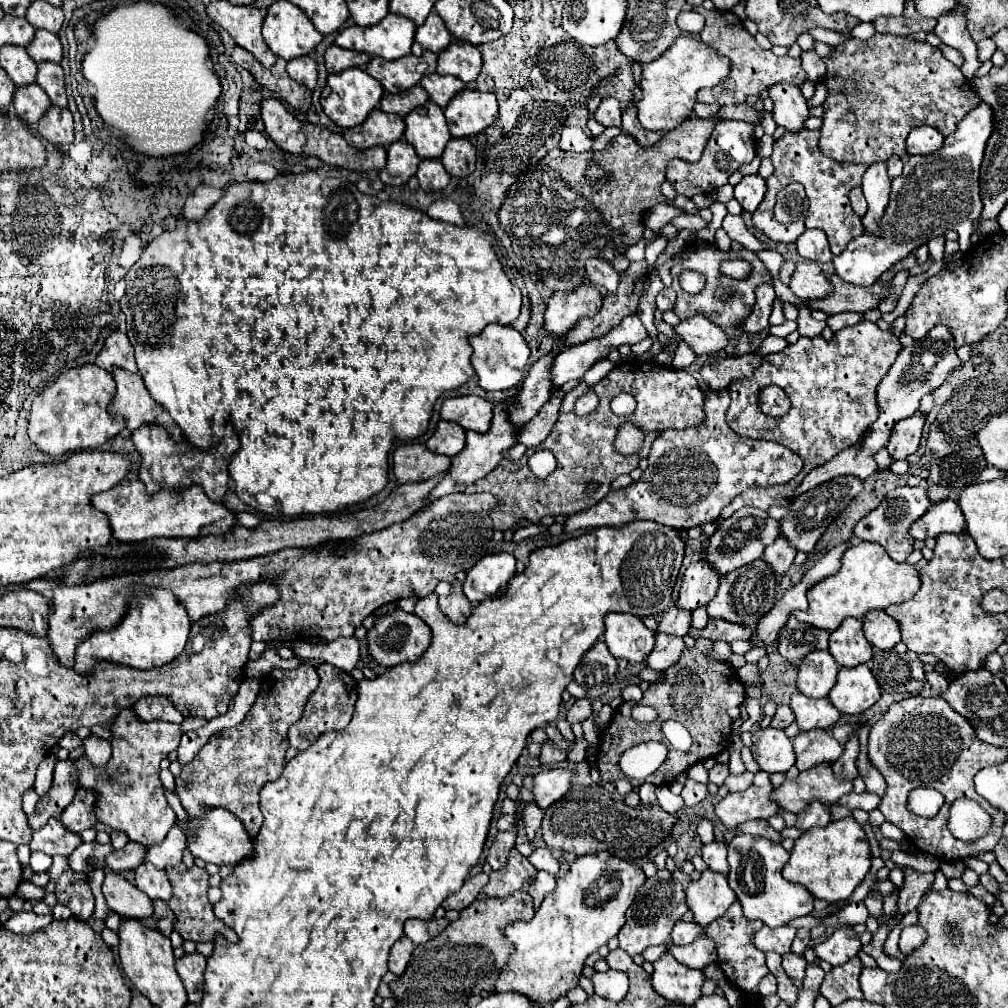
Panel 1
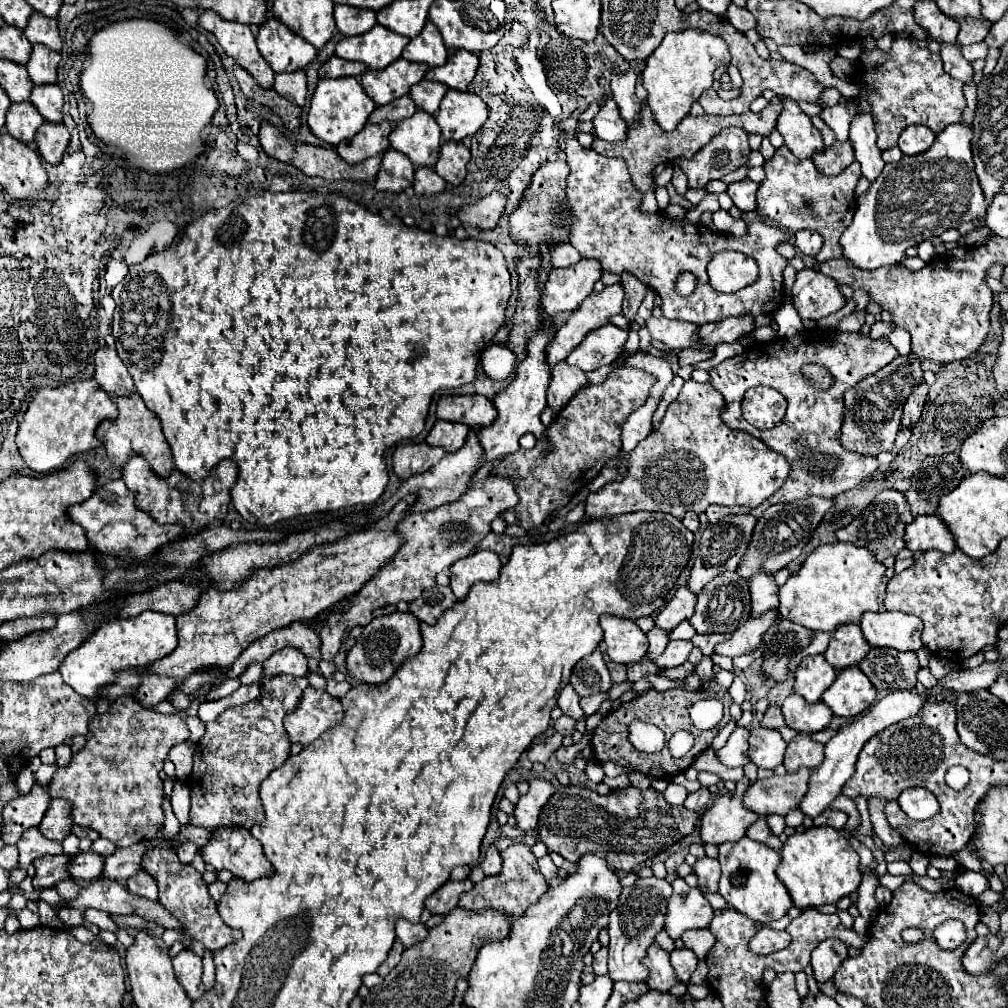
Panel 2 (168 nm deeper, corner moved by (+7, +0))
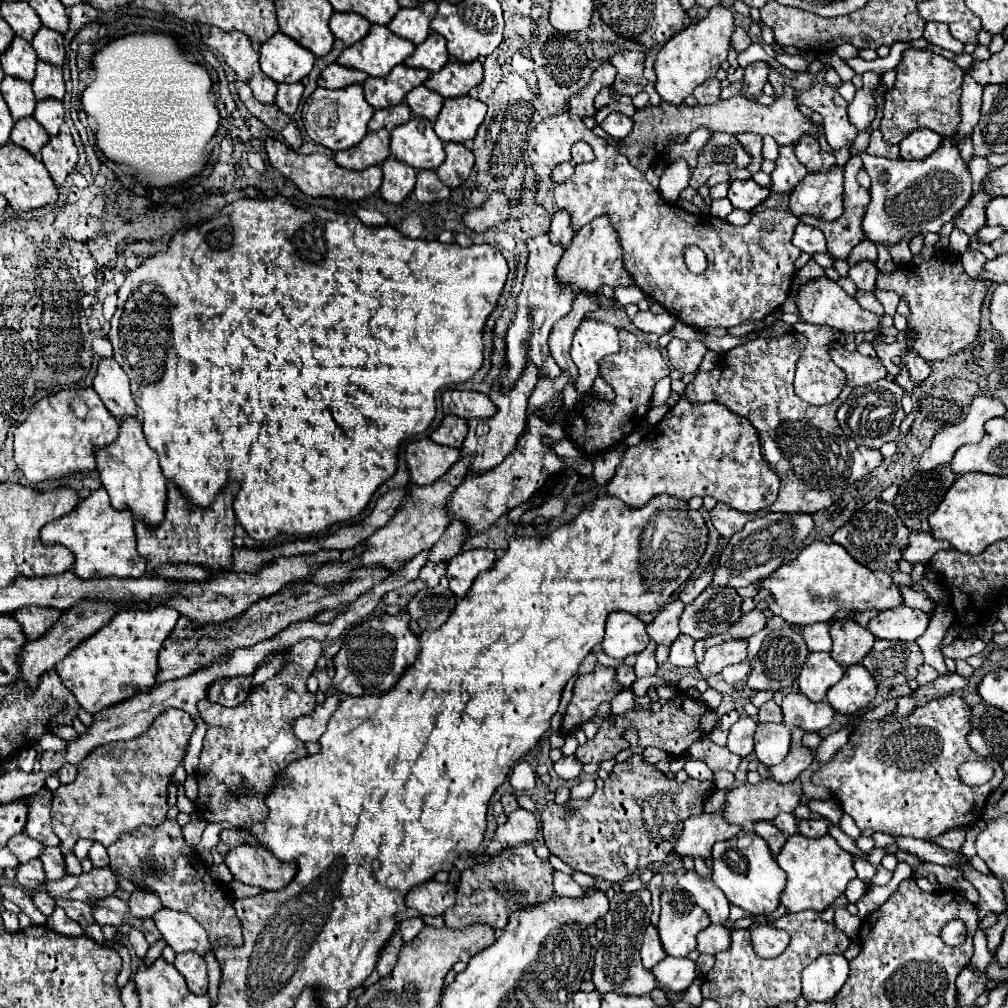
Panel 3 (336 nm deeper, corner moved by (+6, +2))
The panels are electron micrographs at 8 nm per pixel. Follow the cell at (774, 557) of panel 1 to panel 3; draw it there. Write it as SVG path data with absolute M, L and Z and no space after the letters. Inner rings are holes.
M771 598L759 602L759 608L755 608L753 612L743 614L743 616L729 628L727 636L729 636L729 638L735 638L735 640L745 640L745 638L757 634L759 630L763 630L765 624L767 624L767 618L765 618L763 612L765 612L765 608L767 608L769 604L771 604Z

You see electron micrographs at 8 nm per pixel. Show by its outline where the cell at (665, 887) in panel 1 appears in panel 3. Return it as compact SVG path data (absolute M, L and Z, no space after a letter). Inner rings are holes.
M641 888L631 894L619 892L609 900L609 912L603 916L607 924L605 938L597 950L593 968L593 984L595 990L599 990L601 994L615 992L625 996L645 996L655 988L655 978L649 976L649 970L643 968L639 956L643 932L649 926L651 912L651 892L647 888Z

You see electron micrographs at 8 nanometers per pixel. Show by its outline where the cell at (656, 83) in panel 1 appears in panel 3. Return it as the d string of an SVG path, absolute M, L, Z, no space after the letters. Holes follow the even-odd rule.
M717 6L711 8L705 18L701 18L695 24L689 24L679 34L675 34L667 44L663 44L655 62L655 74L657 74L655 88L659 96L669 104L681 104L699 84L715 76L715 72L727 60L733 28L735 24L731 10Z

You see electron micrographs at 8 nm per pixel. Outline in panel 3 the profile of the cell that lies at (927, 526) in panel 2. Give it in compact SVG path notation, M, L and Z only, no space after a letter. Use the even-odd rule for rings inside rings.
M911 532L909 546L903 550L903 560L909 562L909 564L923 564L923 566L927 566L935 552L949 550L949 548L951 548L949 542L939 542L931 534Z

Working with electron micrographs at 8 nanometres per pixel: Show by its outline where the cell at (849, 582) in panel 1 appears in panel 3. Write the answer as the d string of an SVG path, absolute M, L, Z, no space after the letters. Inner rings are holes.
M835 542L805 546L791 562L777 568L769 578L759 580L757 588L769 590L773 598L769 610L787 624L825 622L839 610L887 610L903 604L903 596L887 572L871 572Z

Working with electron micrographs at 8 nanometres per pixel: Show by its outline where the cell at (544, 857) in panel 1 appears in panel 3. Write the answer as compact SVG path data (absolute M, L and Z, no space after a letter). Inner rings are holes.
M555 872L553 886L555 886L555 896L559 896L559 898L581 898L581 896L585 896L585 890L571 876L567 876L563 872Z

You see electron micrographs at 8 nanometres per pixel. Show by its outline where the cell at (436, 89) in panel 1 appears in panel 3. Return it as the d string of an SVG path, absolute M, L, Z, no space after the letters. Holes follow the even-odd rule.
M417 86L407 94L407 104L415 116L423 116L433 122L441 112L443 96L433 90L427 90L425 86Z

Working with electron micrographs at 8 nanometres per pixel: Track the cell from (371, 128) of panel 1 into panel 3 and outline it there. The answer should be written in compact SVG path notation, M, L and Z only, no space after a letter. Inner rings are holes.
M381 128L379 132L367 132L367 136L349 150L335 154L335 162L347 170L365 170L373 164L383 164L389 158L389 132Z

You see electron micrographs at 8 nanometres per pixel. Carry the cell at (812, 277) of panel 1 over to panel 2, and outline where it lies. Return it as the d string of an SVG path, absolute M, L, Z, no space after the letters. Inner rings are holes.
M804 268L796 274L796 282L792 286L792 304L802 318L820 320L840 310L844 306L844 296L832 278L818 270Z

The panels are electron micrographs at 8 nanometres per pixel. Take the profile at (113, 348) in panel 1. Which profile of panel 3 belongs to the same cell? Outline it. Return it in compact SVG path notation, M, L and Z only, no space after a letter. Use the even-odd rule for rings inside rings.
M103 358L99 362L97 374L93 378L93 388L99 394L105 408L115 416L119 424L125 416L137 418L139 412L137 412L137 404L131 398L129 378L113 358Z

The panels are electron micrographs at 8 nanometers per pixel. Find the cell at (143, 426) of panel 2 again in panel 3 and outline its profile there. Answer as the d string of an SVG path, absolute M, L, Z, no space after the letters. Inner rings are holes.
M135 418L123 420L119 438L113 444L97 450L95 460L101 486L107 490L111 506L115 510L129 510L133 514L133 520L143 522L147 528L155 528L155 524L161 524L167 500L167 478L161 472L157 452L149 448L141 424Z

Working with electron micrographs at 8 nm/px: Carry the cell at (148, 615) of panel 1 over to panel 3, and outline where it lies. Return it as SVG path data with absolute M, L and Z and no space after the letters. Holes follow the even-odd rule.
M139 608L119 610L105 628L99 628L97 634L83 640L79 648L73 648L55 666L63 686L69 688L79 706L91 714L115 706L137 692L149 692L157 686L157 654L177 624L177 618L179 612L173 608L151 608L147 612Z

